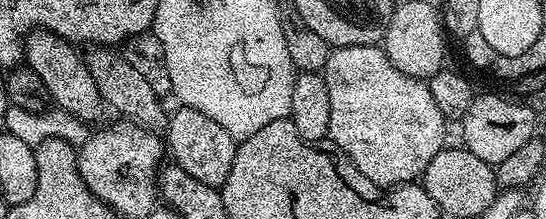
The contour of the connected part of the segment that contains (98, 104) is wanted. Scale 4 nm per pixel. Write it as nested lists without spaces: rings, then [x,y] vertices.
[[[42,29],[30,31],[25,40],[25,63],[33,69],[33,73],[37,73],[37,77],[41,77],[45,89],[49,89],[52,104],[58,110],[85,124],[95,125],[105,112],[105,104],[101,93],[97,93],[97,85],[93,81],[93,73],[89,73],[86,58],[75,51],[78,50],[60,35]]]

